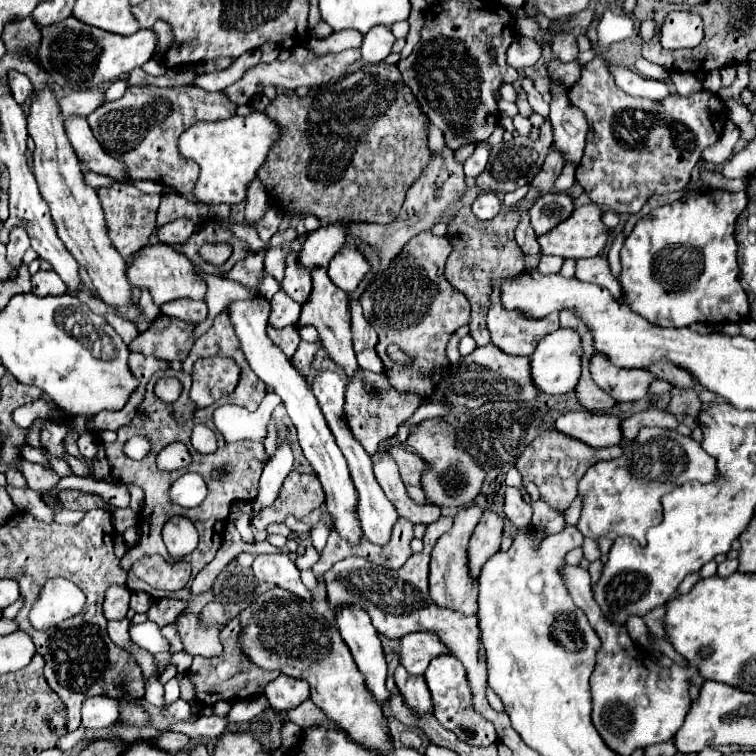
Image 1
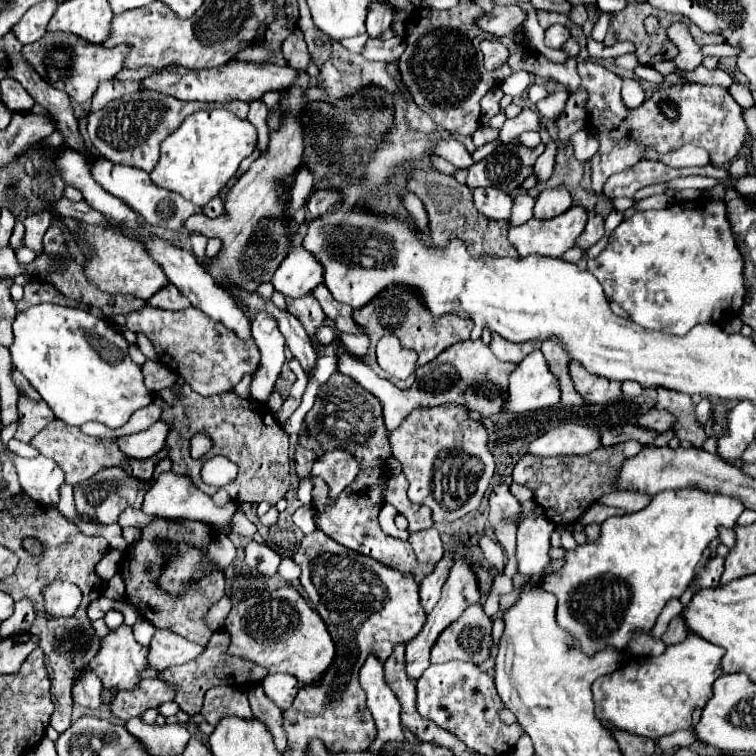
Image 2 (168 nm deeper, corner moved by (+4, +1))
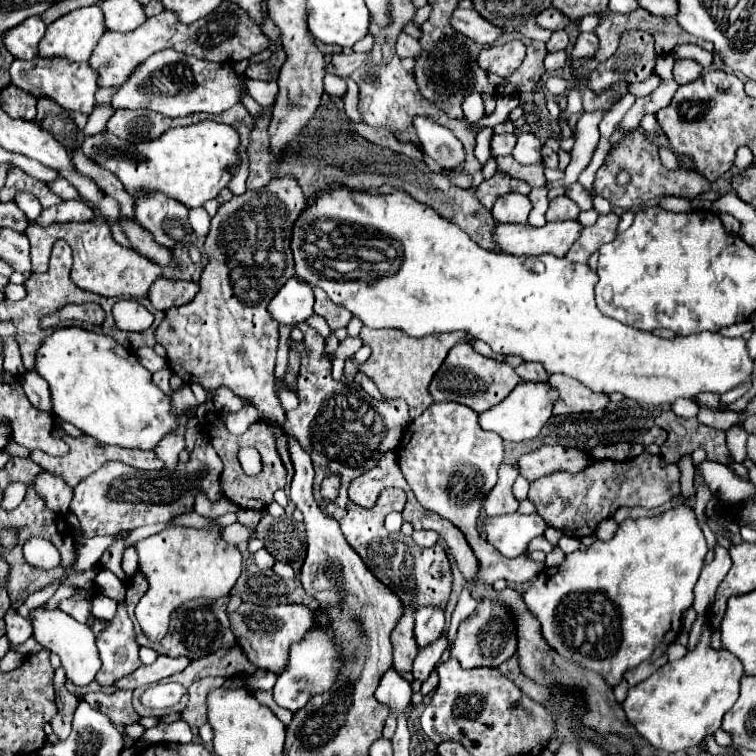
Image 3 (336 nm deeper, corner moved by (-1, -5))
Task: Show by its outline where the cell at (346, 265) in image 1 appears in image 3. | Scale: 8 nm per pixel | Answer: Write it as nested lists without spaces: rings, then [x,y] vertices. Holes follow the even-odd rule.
[[[337,188],[333,192],[321,192],[315,200],[313,206],[309,206],[303,214],[301,220],[297,222],[297,228],[293,228],[293,256],[295,256],[295,268],[297,268],[297,276],[313,286],[319,286],[327,292],[327,296],[347,308],[353,316],[357,316],[365,326],[369,328],[397,328],[403,330],[405,334],[413,336],[413,338],[421,338],[427,334],[439,334],[439,332],[453,332],[453,330],[465,330],[471,336],[475,336],[477,340],[487,342],[493,352],[497,354],[517,354],[523,360],[529,362],[541,362],[545,366],[545,370],[549,374],[565,374],[571,376],[579,382],[583,382],[587,388],[591,388],[593,392],[621,392],[627,398],[635,398],[637,402],[643,404],[673,404],[677,398],[697,398],[701,392],[717,392],[717,394],[725,394],[741,384],[747,384],[753,380],[753,358],[747,352],[747,344],[743,338],[723,338],[715,332],[699,332],[699,334],[691,334],[691,336],[677,336],[677,338],[659,338],[651,332],[641,332],[635,330],[631,326],[625,326],[605,314],[601,314],[601,310],[595,304],[595,282],[597,282],[597,274],[587,266],[587,264],[573,264],[567,258],[557,258],[553,254],[541,254],[541,256],[513,256],[513,254],[503,254],[503,252],[489,252],[483,250],[479,244],[475,244],[473,240],[469,240],[469,236],[465,232],[461,232],[453,222],[447,222],[445,218],[441,218],[435,210],[429,210],[429,206],[413,200],[409,194],[405,192],[395,192],[395,194],[369,194],[369,192],[357,192],[357,190],[347,190],[347,188]],[[335,262],[355,262],[357,266],[351,266],[351,270],[355,268],[363,268],[363,270],[371,270],[375,268],[379,262],[387,262],[387,274],[357,274],[357,276],[337,276],[333,272],[337,272]]]

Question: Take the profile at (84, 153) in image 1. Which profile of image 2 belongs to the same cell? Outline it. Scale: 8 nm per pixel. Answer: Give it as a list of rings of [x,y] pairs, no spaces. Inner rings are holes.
[[[100,156],[98,162],[92,164],[92,176],[94,180],[112,196],[120,198],[124,204],[128,204],[134,212],[138,212],[150,226],[156,228],[168,228],[168,230],[180,230],[184,226],[184,222],[198,212],[198,206],[192,206],[192,202],[180,198],[180,194],[172,194],[170,190],[164,190],[160,186],[156,186],[148,172],[134,168],[134,166],[126,166],[126,164],[114,164],[110,160],[104,160]]]

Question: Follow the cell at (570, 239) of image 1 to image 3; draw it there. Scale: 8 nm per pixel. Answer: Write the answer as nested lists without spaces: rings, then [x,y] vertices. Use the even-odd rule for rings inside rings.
[[[579,220],[547,222],[541,228],[531,224],[497,224],[495,242],[503,252],[515,256],[553,254],[561,258],[581,236],[581,230],[583,224]]]

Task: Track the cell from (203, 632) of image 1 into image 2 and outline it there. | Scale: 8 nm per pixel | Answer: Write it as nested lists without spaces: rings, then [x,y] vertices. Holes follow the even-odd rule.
[[[156,630],[150,648],[148,648],[148,668],[154,668],[158,672],[170,668],[170,666],[178,666],[178,664],[186,664],[190,660],[194,660],[204,648],[198,644],[188,642],[186,638],[170,632],[170,630]]]

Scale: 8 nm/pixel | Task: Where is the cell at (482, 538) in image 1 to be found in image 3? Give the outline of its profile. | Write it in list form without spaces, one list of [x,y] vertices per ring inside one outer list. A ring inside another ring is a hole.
[[[443,634],[439,640],[431,642],[427,648],[421,648],[415,664],[413,664],[413,676],[421,682],[425,682],[429,678],[429,674],[435,670],[435,666],[439,664],[443,652],[447,648],[447,634]]]

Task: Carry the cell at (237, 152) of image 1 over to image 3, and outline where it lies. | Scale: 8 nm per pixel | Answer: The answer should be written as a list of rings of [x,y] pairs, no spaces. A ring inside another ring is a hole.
[[[205,120],[185,128],[171,128],[161,138],[143,144],[129,144],[117,140],[117,136],[109,136],[109,132],[99,132],[87,136],[81,148],[89,158],[97,160],[97,164],[111,170],[129,194],[137,188],[161,190],[183,202],[187,208],[199,208],[227,188],[233,178],[233,168],[241,164],[239,144],[239,132],[233,126]]]

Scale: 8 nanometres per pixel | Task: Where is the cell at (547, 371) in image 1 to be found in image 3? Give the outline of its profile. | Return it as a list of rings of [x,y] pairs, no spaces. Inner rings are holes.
[[[521,382],[501,404],[497,404],[497,408],[491,408],[489,412],[479,416],[481,428],[491,430],[499,434],[503,440],[511,440],[511,442],[531,440],[541,432],[543,424],[551,418],[553,402],[557,400],[557,396],[559,392],[553,390],[547,382]]]

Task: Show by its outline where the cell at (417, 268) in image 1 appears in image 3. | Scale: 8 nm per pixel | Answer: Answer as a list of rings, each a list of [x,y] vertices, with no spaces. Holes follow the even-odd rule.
[[[361,328],[359,338],[363,340],[363,346],[371,348],[371,356],[367,362],[361,364],[361,372],[365,372],[375,382],[375,386],[385,398],[405,400],[409,404],[411,420],[415,420],[433,402],[427,392],[427,386],[433,374],[443,364],[449,350],[459,342],[473,340],[467,332],[449,332],[449,334],[431,334],[423,338],[411,338],[399,330],[373,330],[373,328]]]

